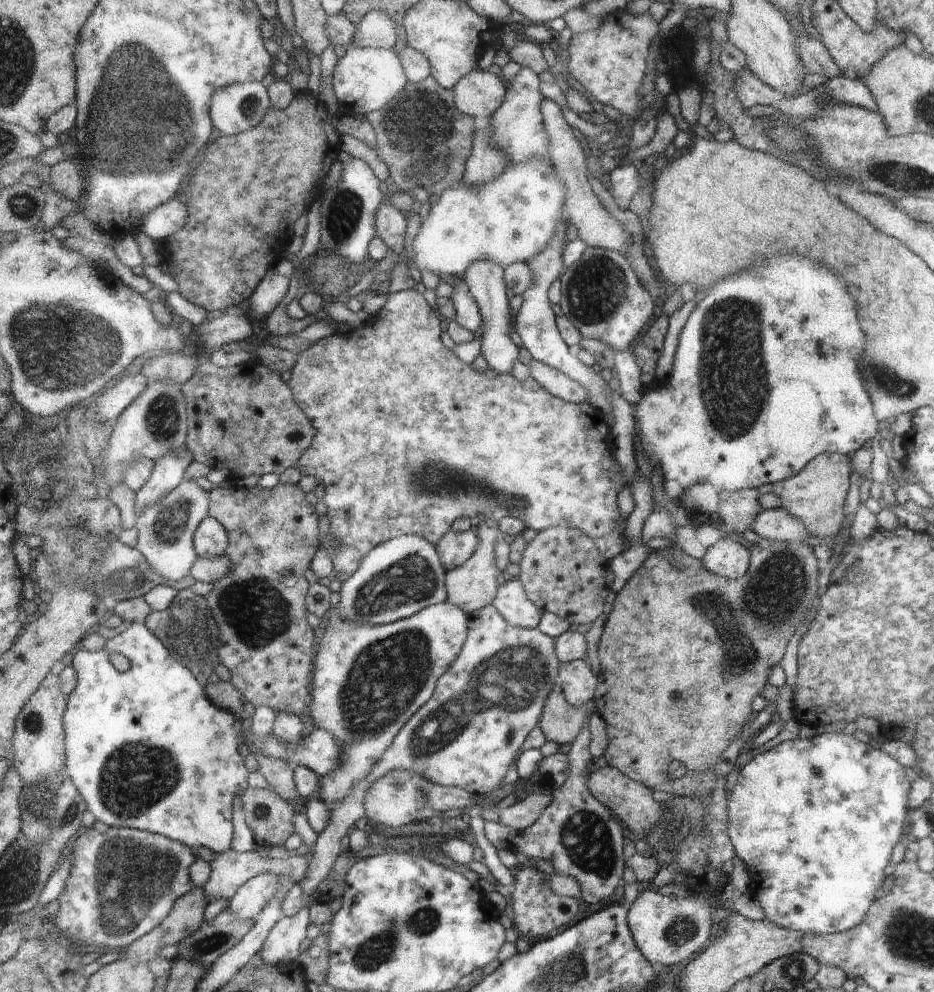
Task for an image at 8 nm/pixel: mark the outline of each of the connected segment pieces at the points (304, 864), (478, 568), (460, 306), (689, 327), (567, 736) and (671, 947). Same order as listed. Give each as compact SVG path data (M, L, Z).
M233 848L228 852L221 854L212 862L213 873L212 880L206 885L206 896L210 902L218 902L226 900L226 903L231 903L234 900L234 894L238 892L238 888L242 886L247 880L254 876L261 874L278 874L284 876L292 876L295 883L299 882L306 873L309 866L312 852L308 850L306 856L292 856L290 858L262 858L255 851L240 852Z
M482 522L478 524L476 536L478 536L478 548L473 556L466 560L465 564L446 573L445 587L447 601L458 608L462 608L467 615L473 615L477 610L491 604L496 596L498 588L499 570L496 568L496 556L494 556L494 546L496 541L502 536L498 530L497 522Z
M459 278L458 281L460 281L460 284L452 284L453 292L450 296L456 312L456 322L464 330L468 330L478 337L481 328L481 314L478 304L472 298L469 288L462 278Z
M778 254L774 258L764 258L756 268L748 268L736 276L730 276L718 284L714 283L706 291L706 297L692 310L692 314L680 332L678 346L673 360L673 369L667 385L658 384L644 391L638 405L633 406L633 415L636 417L637 434L641 438L642 453L650 460L653 470L662 472L664 480L680 480L682 486L692 484L710 484L718 488L718 492L734 492L742 488L757 489L764 485L773 485L797 475L816 456L825 452L846 454L858 452L867 448L870 442L875 441L878 432L878 419L872 410L870 394L866 392L860 372L858 372L858 358L864 352L868 338L858 326L858 310L852 296L846 292L846 286L840 278L830 272L828 268L820 266L818 262L798 256L798 254Z
M557 683L549 696L546 696L545 708L538 727L542 729L547 740L559 745L570 744L577 740L582 726L595 709L594 699L588 700L584 706L570 706L566 702L565 693Z
M645 886L633 906L629 908L629 928L641 952L652 964L672 966L682 960L691 960L704 950L712 934L712 914L716 912L717 898L701 897L692 893L686 898L666 896Z

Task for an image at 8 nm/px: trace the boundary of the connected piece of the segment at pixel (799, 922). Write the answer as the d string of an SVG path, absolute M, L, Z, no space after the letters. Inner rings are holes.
M844 732L818 734L811 738L794 739L779 743L778 746L754 756L745 764L738 774L728 804L728 832L732 846L737 849L738 858L746 864L750 878L749 892L756 897L766 920L796 932L810 934L837 933L852 930L865 919L874 900L882 896L882 888L886 888L886 872L890 872L890 864L894 864L894 848L902 844L903 837L911 832L909 792L915 777L912 768L902 764L898 756L888 756L881 749L872 748L870 743L860 742L853 735L846 736Z

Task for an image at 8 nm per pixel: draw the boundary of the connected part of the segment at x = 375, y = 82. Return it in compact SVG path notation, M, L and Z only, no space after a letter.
M349 46L346 54L338 59L332 83L338 104L348 106L354 114L365 115L384 108L386 102L406 88L408 78L393 49Z

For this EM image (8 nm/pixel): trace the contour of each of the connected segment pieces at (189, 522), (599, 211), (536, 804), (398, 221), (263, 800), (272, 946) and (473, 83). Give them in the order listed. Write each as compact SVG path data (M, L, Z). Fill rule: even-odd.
M184 480L162 502L146 508L144 512L137 512L138 548L150 560L152 570L158 572L160 578L182 582L191 575L200 555L196 548L195 534L202 522L211 516L211 506L210 491L204 490L193 480Z
M542 100L541 114L545 116L546 132L550 140L550 163L560 174L564 188L566 188L566 212L570 224L578 230L579 239L586 242L588 247L600 247L621 253L632 248L632 237L626 228L610 216L610 212L600 204L596 194L592 192L592 186L588 182L586 174L586 159L580 148L580 142L576 140L573 129L562 116L562 111L556 101Z
M523 795L516 804L498 811L498 822L517 832L524 831L538 820L538 816L552 802L552 799L552 795Z
M390 202L376 210L376 236L389 247L392 254L401 258L404 251L406 223L408 215Z
M254 788L242 796L245 819L260 846L282 846L293 834L292 804L272 789Z
M309 906L298 914L282 917L270 930L260 952L266 964L287 965L295 962L300 954L300 944L306 938Z
M476 68L458 80L453 88L453 100L463 113L485 121L500 110L504 92L506 88L496 74Z

